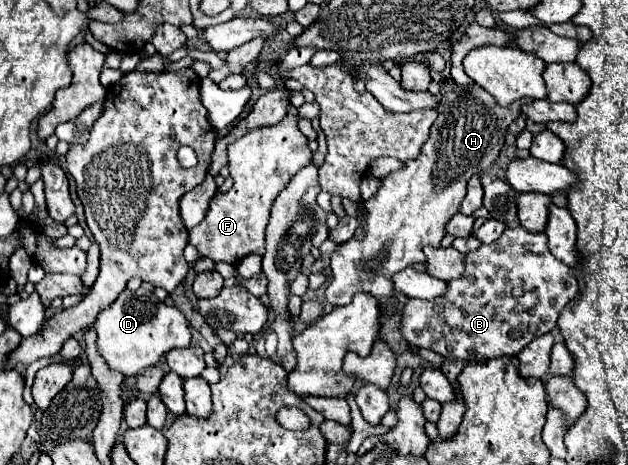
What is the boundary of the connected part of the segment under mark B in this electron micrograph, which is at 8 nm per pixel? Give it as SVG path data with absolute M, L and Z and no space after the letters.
M507 227L503 235L477 251L467 253L461 279L449 281L449 291L443 299L423 301L409 299L401 311L401 333L415 347L425 347L441 353L445 359L491 359L517 355L527 343L557 327L559 311L575 297L577 281L571 279L571 269L555 259L547 247L545 233L531 233L523 227Z

